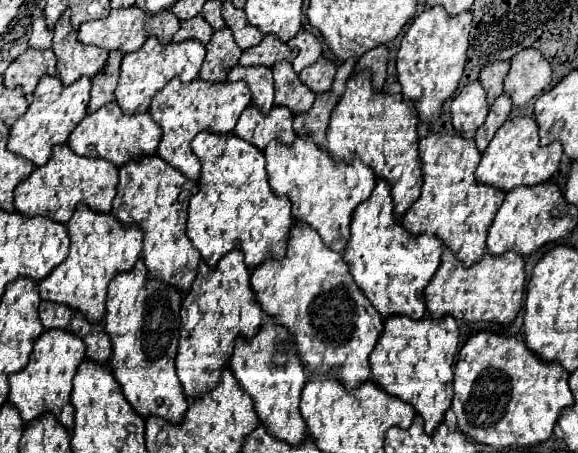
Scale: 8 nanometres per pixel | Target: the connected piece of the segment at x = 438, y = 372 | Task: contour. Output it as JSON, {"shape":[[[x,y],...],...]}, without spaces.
{"shape":[[[391,316],[379,336],[379,344],[371,352],[371,380],[387,394],[409,402],[425,420],[425,432],[435,432],[443,422],[453,400],[453,360],[459,346],[459,328],[451,316],[443,320],[423,318],[411,320]]]}

